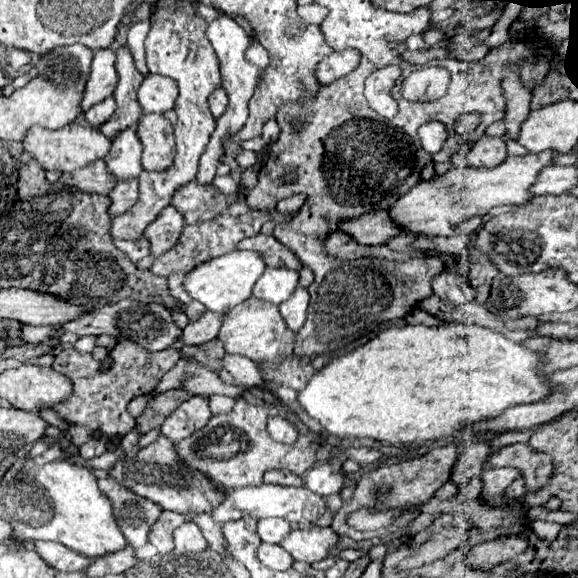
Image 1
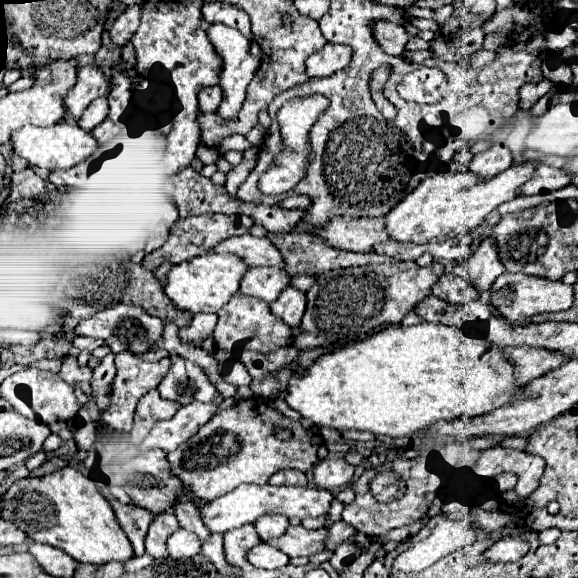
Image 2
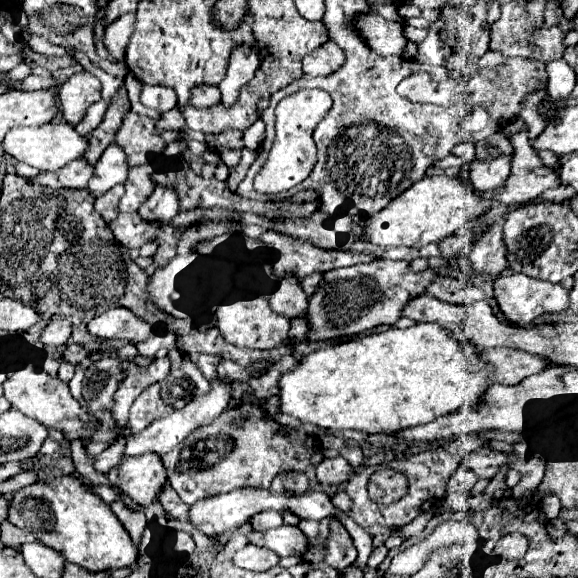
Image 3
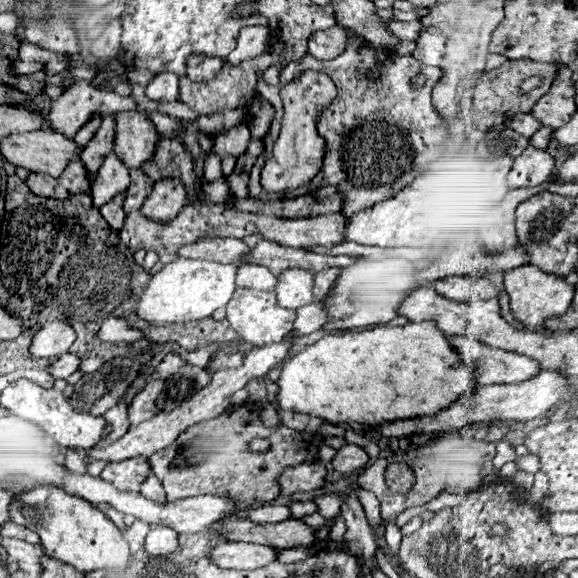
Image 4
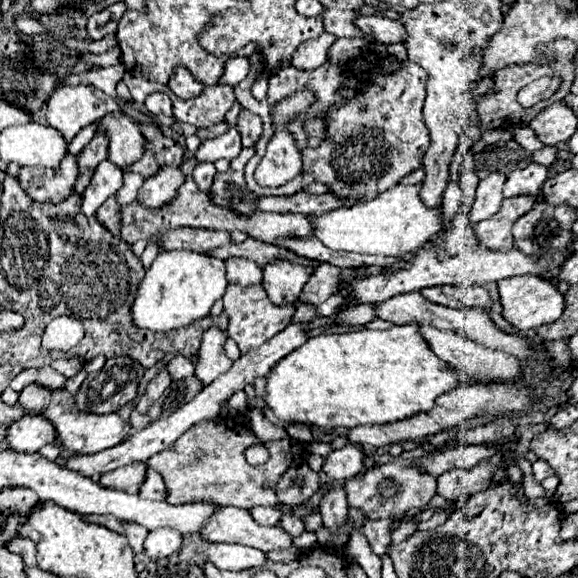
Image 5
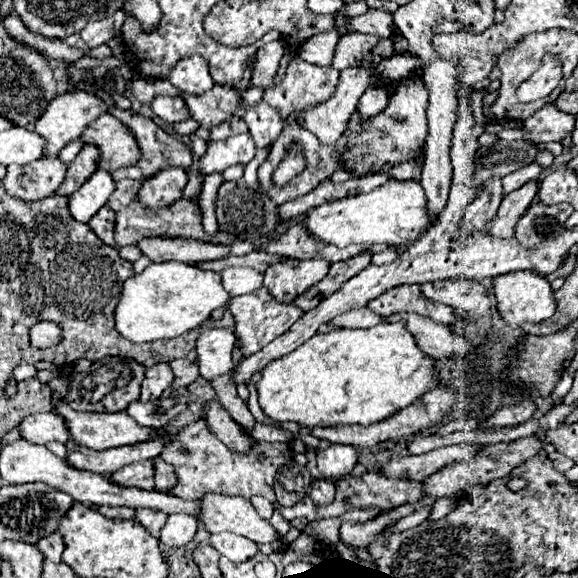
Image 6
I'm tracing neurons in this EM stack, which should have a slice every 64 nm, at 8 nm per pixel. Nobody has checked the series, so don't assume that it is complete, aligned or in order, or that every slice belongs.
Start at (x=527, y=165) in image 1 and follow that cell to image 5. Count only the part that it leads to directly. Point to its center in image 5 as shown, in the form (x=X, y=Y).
(x=396, y=225)

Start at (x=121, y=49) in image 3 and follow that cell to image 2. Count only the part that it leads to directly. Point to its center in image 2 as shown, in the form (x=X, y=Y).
(x=125, y=27)

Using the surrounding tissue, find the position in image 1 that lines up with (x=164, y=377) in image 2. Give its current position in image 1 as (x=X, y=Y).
(x=167, y=369)

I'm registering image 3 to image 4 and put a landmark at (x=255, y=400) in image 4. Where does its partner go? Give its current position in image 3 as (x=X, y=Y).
(x=249, y=408)

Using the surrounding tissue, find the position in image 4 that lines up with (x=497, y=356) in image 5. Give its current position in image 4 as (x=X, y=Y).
(x=503, y=356)

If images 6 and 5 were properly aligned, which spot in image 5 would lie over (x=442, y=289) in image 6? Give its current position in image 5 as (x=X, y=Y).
(x=443, y=295)

